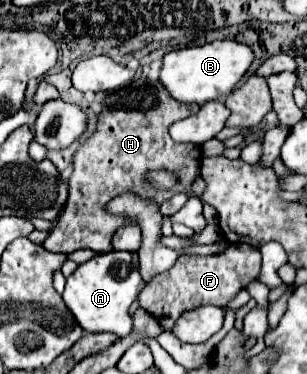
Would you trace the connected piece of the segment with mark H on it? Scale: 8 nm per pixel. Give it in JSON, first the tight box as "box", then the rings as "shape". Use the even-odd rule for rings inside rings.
{"box":[42,78,202,254],"shape":[[[140,78],[126,88],[106,94],[102,106],[104,112],[98,114],[96,130],[74,152],[72,158],[74,170],[68,180],[70,184],[68,202],[58,218],[58,224],[52,228],[52,232],[42,244],[50,252],[70,254],[82,248],[90,248],[94,252],[110,252],[112,236],[118,232],[118,228],[138,224],[132,218],[106,212],[106,204],[112,198],[122,196],[126,192],[132,192],[158,206],[170,200],[176,192],[184,192],[188,198],[196,196],[192,184],[200,178],[200,162],[202,162],[200,146],[172,142],[168,126],[180,118],[196,114],[200,108],[198,104],[182,104],[174,100],[170,92],[166,92],[166,88],[162,88],[162,82],[148,82],[146,78]],[[161,169],[180,176],[176,190],[168,192],[152,190],[150,194],[146,194],[144,190],[148,184],[144,184],[144,174]]]}

